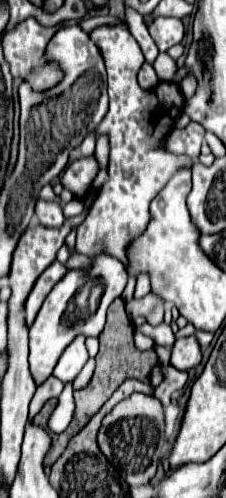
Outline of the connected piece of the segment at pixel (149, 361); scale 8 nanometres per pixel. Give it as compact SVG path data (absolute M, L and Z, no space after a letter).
M122 298L114 299L114 303L108 307L108 319L104 331L100 333L100 351L96 355L96 371L94 371L94 377L90 381L90 385L82 391L76 391L74 393L74 399L76 399L76 413L74 413L74 419L70 423L70 427L64 431L64 433L55 434L50 433L52 438L52 449L50 453L46 455L46 467L52 467L56 463L56 459L62 455L62 451L66 449L66 443L70 437L74 437L76 431L82 431L82 427L90 421L92 415L96 415L100 411L100 407L106 403L106 399L110 399L110 395L126 381L126 379L138 379L138 381L150 381L152 377L152 371L154 371L154 365L158 367L158 357L154 351L140 351L134 347L134 341L132 341L132 335L134 335L134 325L130 321L130 317L126 315L124 311L124 303Z

